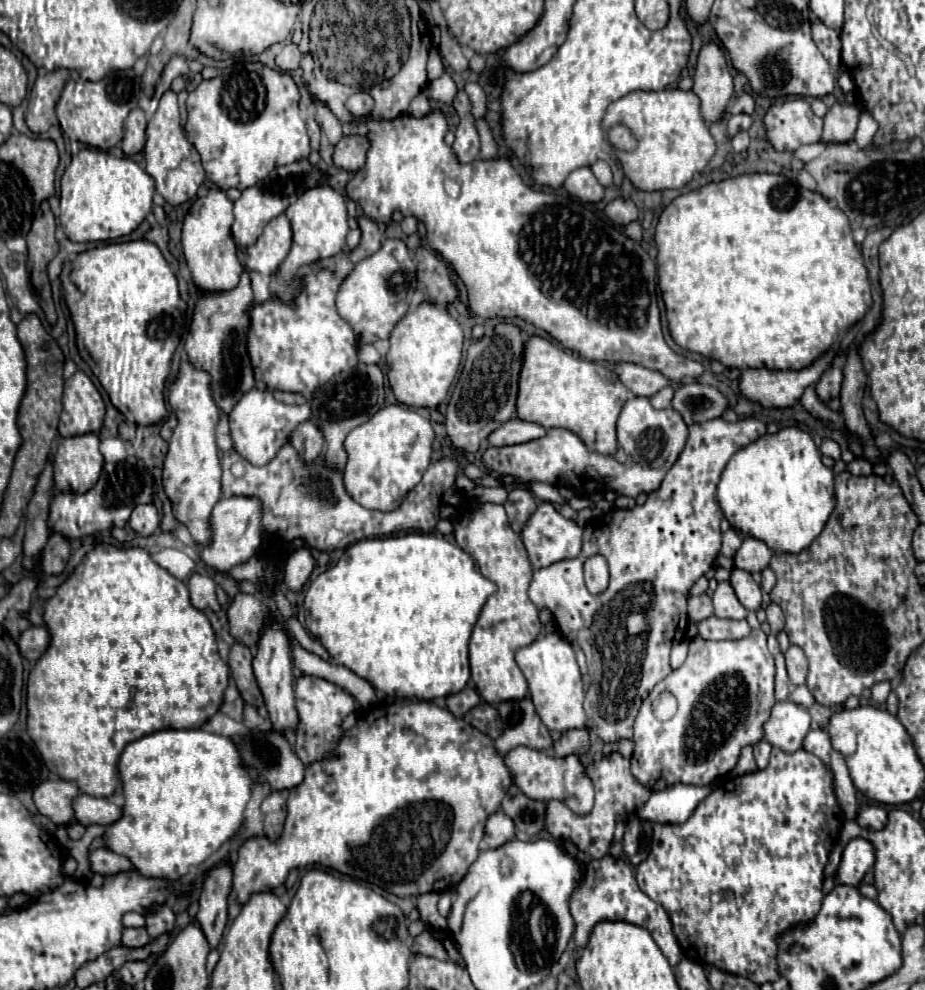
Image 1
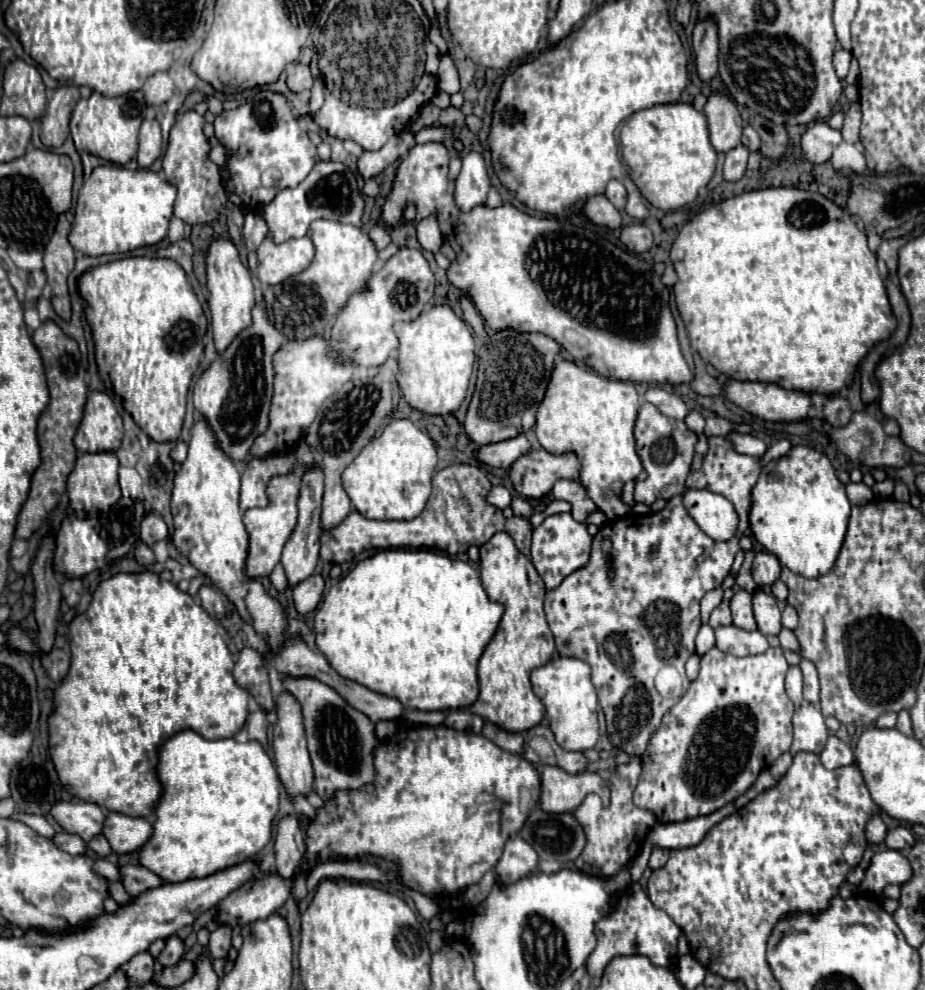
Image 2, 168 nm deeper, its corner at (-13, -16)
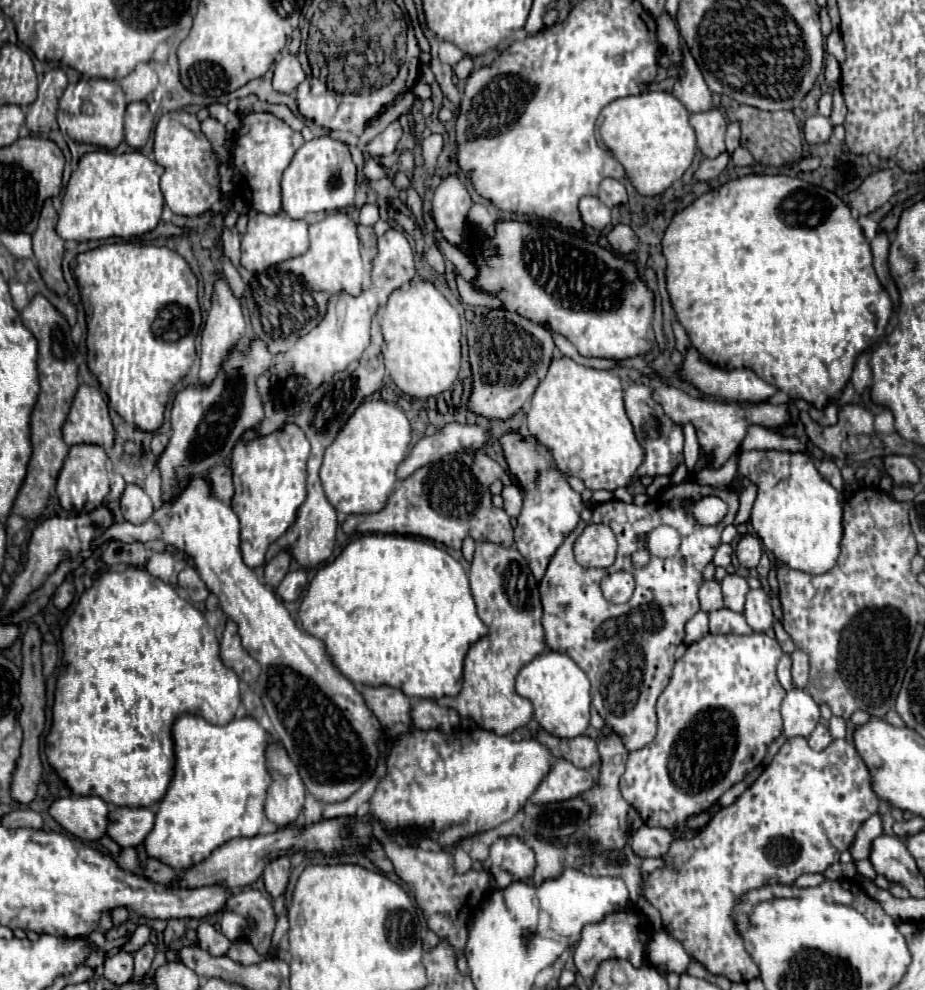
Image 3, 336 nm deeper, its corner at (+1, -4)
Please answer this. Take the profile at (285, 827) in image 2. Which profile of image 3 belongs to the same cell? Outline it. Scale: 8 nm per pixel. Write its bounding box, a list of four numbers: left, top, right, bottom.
[264,856,290,898]

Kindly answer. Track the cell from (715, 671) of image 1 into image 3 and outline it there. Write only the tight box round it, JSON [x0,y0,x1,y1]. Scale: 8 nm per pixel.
[620,632,786,830]

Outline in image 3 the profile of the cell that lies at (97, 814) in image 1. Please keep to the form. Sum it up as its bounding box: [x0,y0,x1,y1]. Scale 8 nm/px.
[108,808,154,848]

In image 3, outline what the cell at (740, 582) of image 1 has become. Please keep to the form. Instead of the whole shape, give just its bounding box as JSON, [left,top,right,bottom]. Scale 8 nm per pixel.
[744,590,774,632]

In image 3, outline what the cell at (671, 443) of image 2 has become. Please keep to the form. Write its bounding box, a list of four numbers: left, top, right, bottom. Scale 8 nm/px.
[624,384,684,478]

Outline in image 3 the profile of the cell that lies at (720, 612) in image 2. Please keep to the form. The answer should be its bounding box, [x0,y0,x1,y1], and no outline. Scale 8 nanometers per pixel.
[698,580,724,612]

